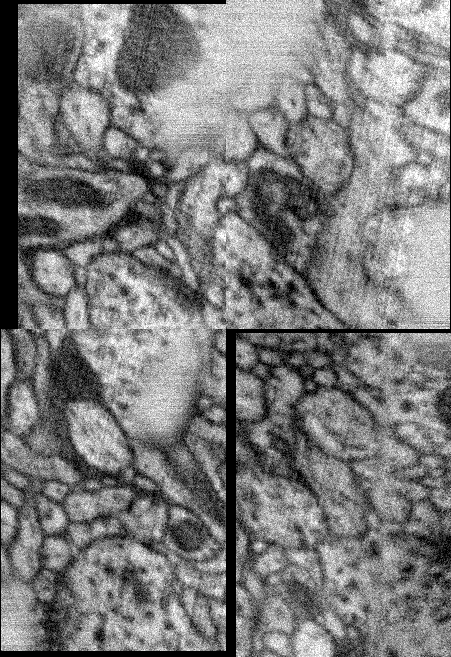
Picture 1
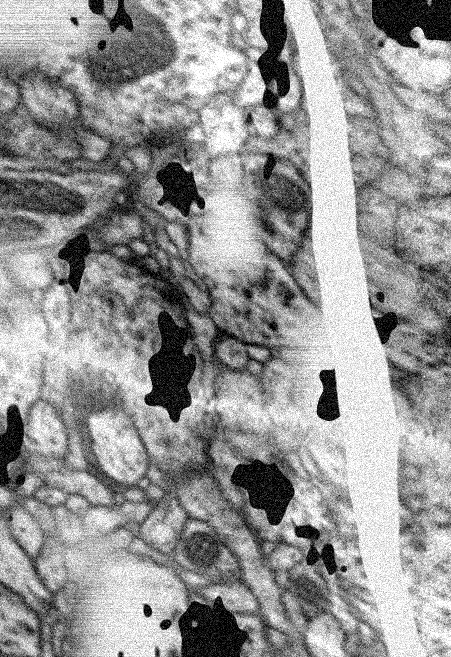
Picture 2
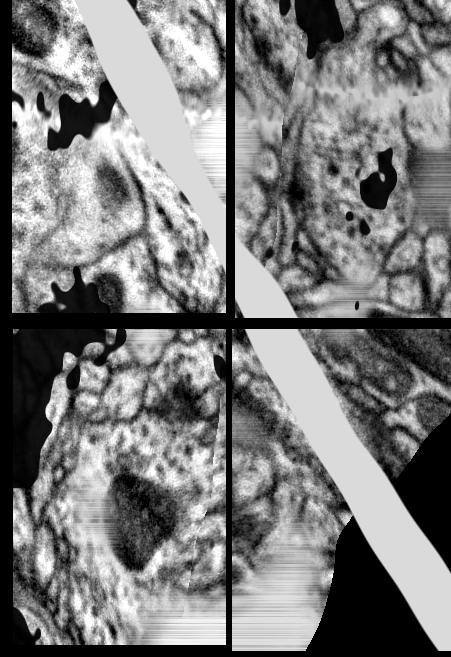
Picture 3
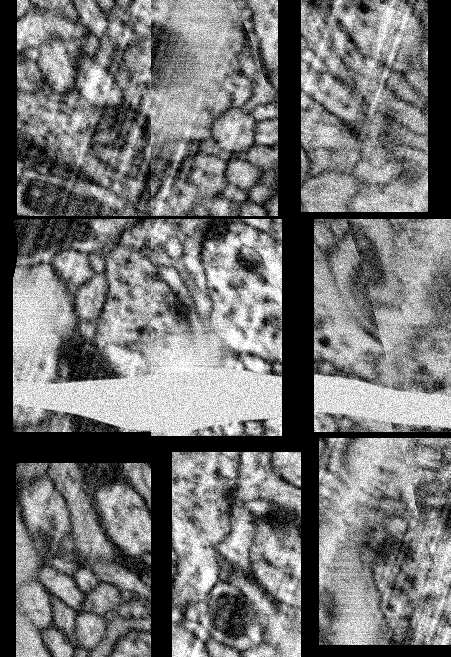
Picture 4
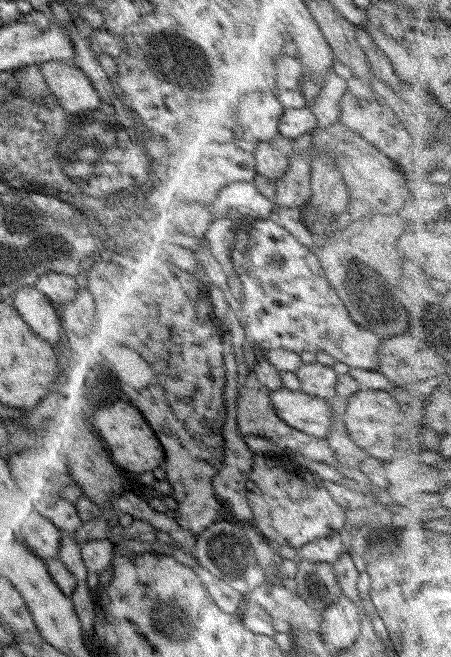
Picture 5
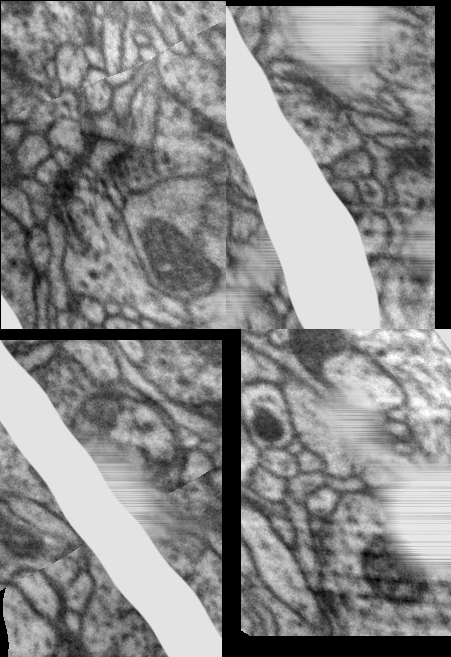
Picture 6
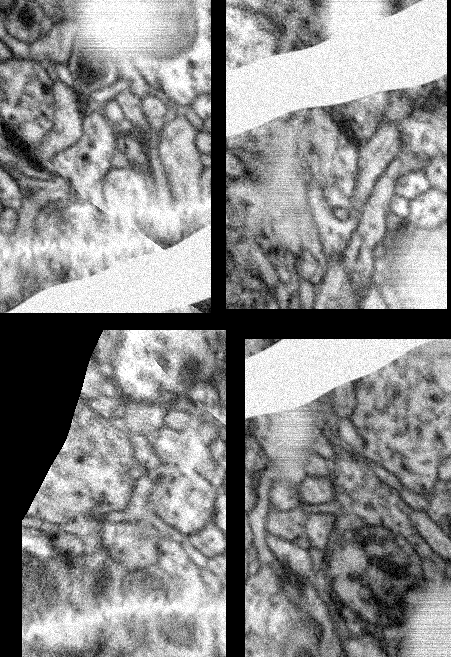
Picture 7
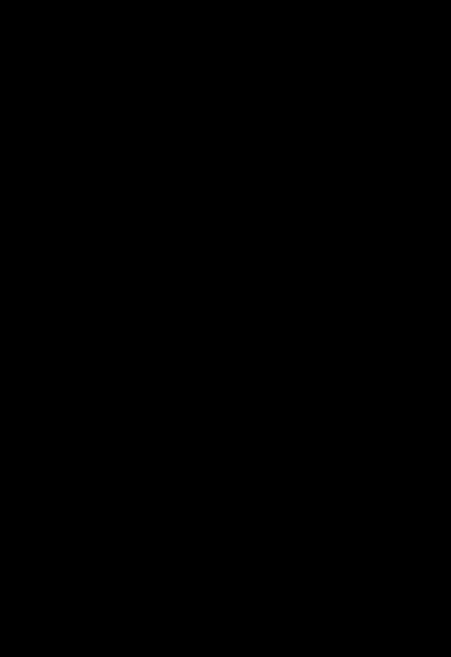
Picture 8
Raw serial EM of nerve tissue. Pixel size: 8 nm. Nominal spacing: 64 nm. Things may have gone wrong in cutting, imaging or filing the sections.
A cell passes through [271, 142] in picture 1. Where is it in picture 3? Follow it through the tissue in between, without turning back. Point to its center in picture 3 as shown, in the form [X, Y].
[91, 373]

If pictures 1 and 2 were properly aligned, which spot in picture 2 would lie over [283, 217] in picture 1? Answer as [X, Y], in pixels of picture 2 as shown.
[274, 217]

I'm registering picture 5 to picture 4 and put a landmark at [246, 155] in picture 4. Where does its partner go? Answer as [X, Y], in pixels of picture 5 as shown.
[274, 149]

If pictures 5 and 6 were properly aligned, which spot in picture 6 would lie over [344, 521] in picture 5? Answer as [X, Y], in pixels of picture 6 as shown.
[367, 145]

